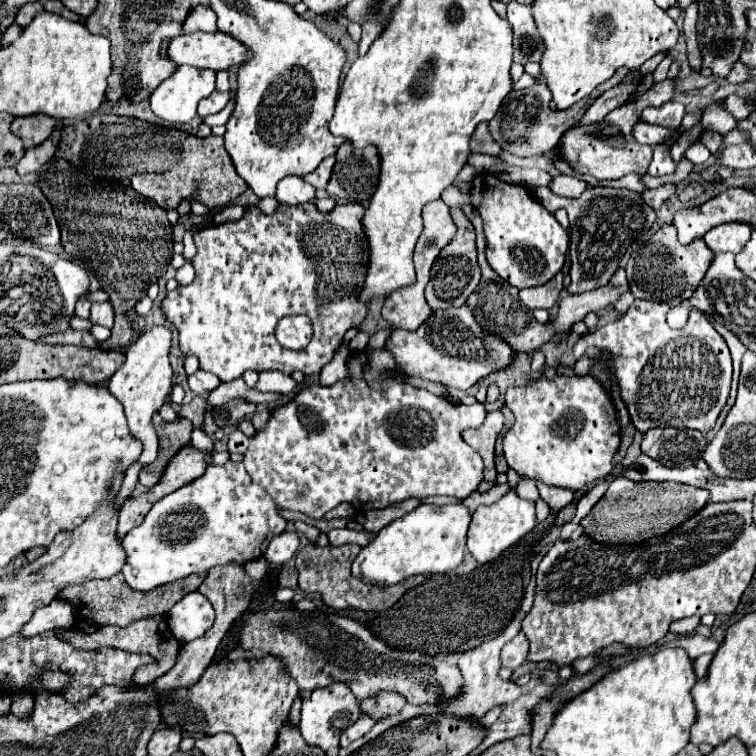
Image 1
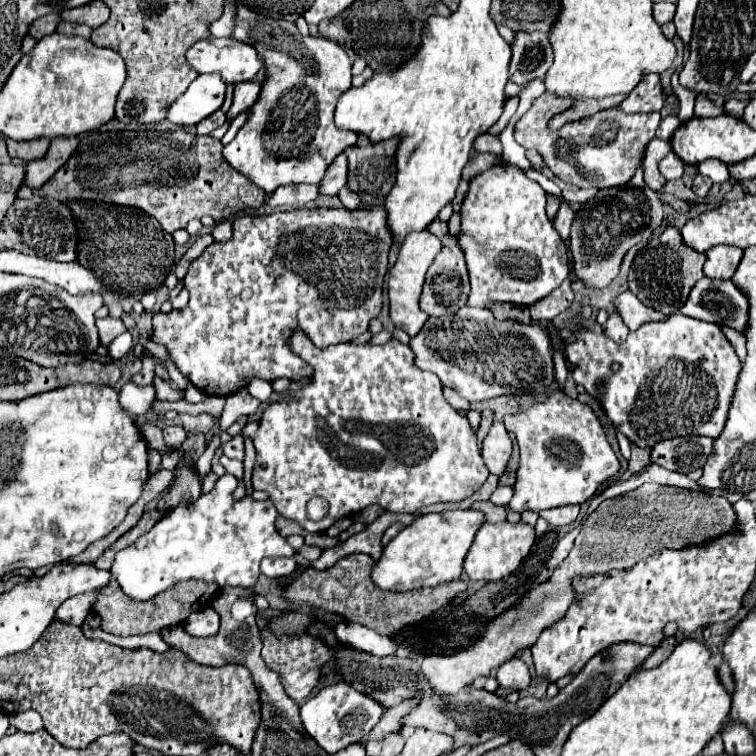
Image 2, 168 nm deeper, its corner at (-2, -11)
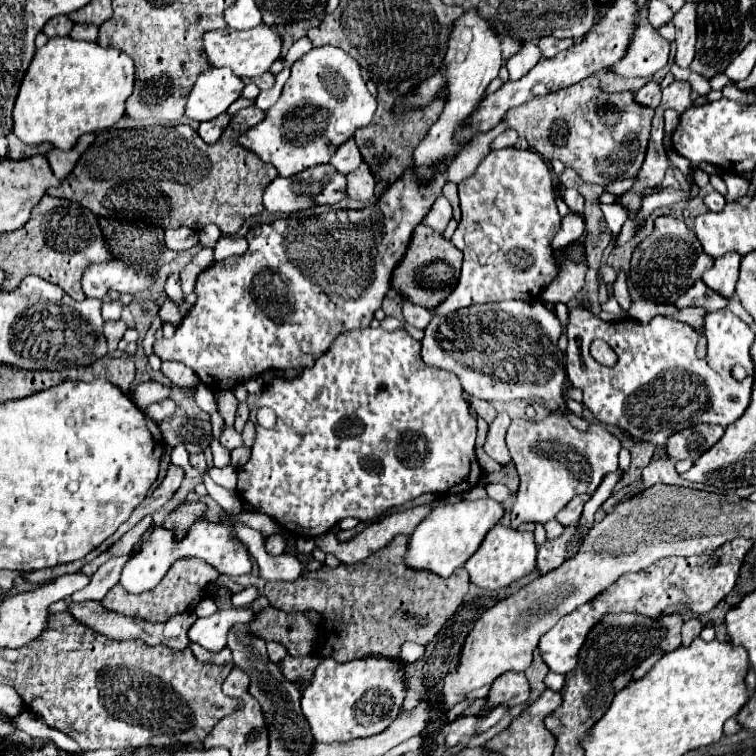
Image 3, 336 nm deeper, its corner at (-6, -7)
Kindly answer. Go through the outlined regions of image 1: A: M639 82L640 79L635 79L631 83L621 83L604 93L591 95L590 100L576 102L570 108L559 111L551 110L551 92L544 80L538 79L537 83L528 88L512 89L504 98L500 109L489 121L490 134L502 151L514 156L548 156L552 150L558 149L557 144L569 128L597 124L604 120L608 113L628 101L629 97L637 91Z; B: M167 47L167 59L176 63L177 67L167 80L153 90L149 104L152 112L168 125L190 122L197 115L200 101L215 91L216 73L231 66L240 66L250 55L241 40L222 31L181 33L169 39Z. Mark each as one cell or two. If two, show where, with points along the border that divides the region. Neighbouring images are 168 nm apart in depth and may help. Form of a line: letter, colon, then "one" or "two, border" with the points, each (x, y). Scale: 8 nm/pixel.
A: two, border (596, 94), (579, 120), (579, 124)
B: two, border (177, 65), (188, 64), (201, 68), (207, 67), (216, 72)

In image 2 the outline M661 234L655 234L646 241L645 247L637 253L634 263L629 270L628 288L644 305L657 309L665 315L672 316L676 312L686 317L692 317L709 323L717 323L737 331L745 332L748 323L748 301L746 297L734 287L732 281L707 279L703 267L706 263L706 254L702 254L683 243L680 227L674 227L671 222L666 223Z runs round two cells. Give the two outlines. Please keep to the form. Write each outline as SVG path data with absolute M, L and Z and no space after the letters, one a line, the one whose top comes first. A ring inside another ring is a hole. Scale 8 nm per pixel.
M666 223L661 234L655 234L646 241L645 247L637 253L629 270L628 288L644 305L672 316L686 303L694 284L704 277L703 267L706 254L702 254L683 243L680 227Z
M704 276L694 284L679 312L686 317L745 332L748 301L740 292L732 281L707 279Z

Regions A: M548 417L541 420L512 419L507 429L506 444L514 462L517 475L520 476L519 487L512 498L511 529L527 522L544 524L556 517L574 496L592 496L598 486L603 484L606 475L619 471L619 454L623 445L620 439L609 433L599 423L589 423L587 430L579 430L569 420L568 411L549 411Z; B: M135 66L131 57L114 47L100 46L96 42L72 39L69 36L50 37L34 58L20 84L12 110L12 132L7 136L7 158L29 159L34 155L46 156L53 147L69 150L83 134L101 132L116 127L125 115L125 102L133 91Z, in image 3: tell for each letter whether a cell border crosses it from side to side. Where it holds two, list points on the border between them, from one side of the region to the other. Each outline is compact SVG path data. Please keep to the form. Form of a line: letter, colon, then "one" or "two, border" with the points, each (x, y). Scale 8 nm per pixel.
A: one
B: two, border (13, 131), (18, 138), (28, 144), (38, 144), (47, 141), (53, 146)

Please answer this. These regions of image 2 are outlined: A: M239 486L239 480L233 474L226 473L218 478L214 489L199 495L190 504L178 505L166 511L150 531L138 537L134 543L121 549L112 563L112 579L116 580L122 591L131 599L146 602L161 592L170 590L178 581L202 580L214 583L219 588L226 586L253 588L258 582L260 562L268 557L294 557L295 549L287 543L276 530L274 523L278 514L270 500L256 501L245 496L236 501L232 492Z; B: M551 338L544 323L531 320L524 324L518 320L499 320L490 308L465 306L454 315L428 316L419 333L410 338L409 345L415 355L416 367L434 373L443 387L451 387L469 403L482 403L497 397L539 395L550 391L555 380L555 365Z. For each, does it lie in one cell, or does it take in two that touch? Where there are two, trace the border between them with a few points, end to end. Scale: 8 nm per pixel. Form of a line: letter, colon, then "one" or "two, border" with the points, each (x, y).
A: one
B: one

